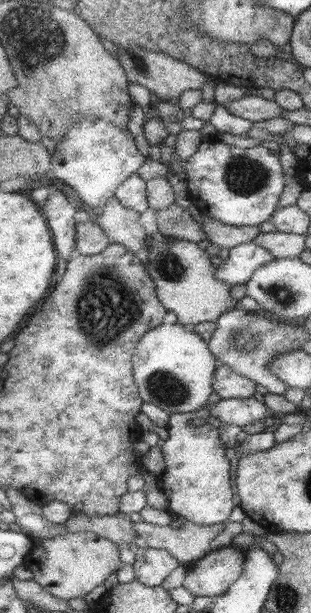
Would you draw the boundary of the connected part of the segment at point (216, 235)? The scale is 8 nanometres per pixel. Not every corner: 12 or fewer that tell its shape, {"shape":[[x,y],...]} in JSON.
{"shape":[[202,225],[210,242],[228,249],[253,242],[260,227],[229,225]]}

